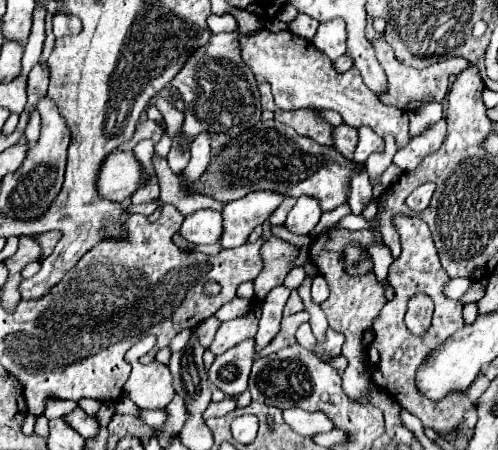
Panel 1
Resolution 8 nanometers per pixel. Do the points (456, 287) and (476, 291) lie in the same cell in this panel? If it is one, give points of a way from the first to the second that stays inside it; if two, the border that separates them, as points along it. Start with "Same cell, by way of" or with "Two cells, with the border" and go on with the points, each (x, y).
Two cells, with the border (458, 301), (468, 291), (468, 288), (473, 284), (473, 281)

